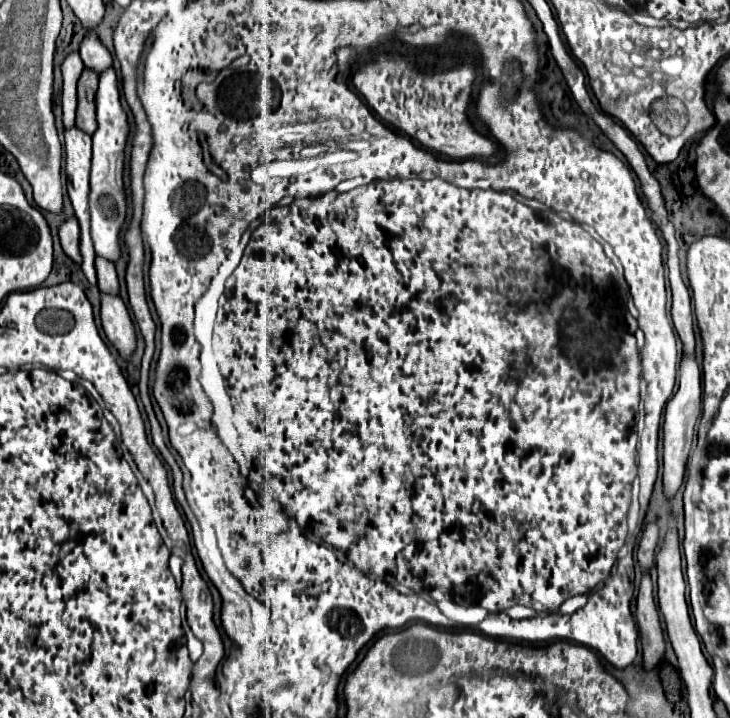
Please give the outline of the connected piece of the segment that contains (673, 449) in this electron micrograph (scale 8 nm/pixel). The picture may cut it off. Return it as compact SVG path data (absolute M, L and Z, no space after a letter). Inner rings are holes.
M683 358L681 370L679 370L679 390L667 402L665 424L663 424L663 488L665 488L667 498L673 498L679 486L683 484L685 464L691 450L693 428L695 428L699 412L701 412L701 372L697 368L695 358Z

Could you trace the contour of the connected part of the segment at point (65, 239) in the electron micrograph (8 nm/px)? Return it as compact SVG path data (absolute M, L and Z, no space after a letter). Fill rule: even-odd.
M69 218L59 228L59 238L63 252L75 262L81 264L81 252L79 252L79 224L75 218Z

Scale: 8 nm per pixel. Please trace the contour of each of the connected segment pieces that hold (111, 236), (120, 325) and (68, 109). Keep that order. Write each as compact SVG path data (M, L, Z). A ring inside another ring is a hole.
M109 68L99 76L97 90L97 122L99 128L93 134L93 166L91 166L91 236L95 242L97 256L117 262L121 258L119 234L127 218L127 196L123 186L123 170L125 170L125 146L129 138L129 120L119 100L117 76L115 70Z
M101 294L101 324L109 342L119 352L119 356L123 360L129 360L131 354L135 352L137 336L135 336L135 326L121 298Z
M77 52L69 54L61 66L63 72L63 124L65 128L75 126L75 108L77 108L77 80L83 72L83 62Z

